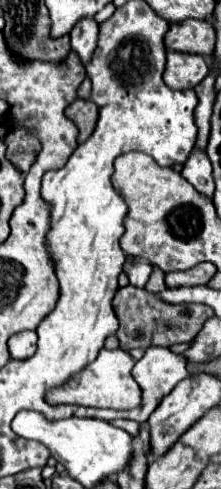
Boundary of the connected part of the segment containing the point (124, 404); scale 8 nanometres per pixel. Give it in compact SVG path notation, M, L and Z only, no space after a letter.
M101 348L99 356L87 364L81 372L75 372L65 380L61 388L53 388L45 394L45 400L49 404L77 404L77 406L93 406L93 408L113 408L113 410L129 410L141 404L141 388L131 376L135 360L129 356L129 352L117 348L107 350Z

